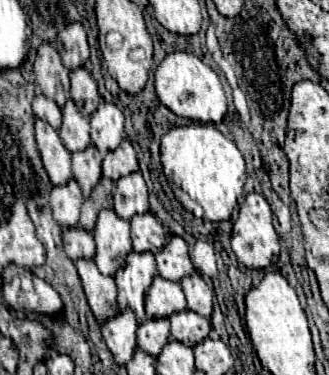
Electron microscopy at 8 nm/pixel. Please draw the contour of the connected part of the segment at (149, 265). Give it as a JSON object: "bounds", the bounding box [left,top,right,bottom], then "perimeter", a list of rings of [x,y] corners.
{"bounds":[115,251,157,323],"perimeter":[[[131,251],[125,257],[125,263],[117,269],[115,283],[119,289],[119,295],[117,295],[119,309],[125,309],[125,307],[133,309],[139,323],[145,319],[143,301],[155,275],[157,275],[157,265],[151,251],[143,251],[143,253]]]}

